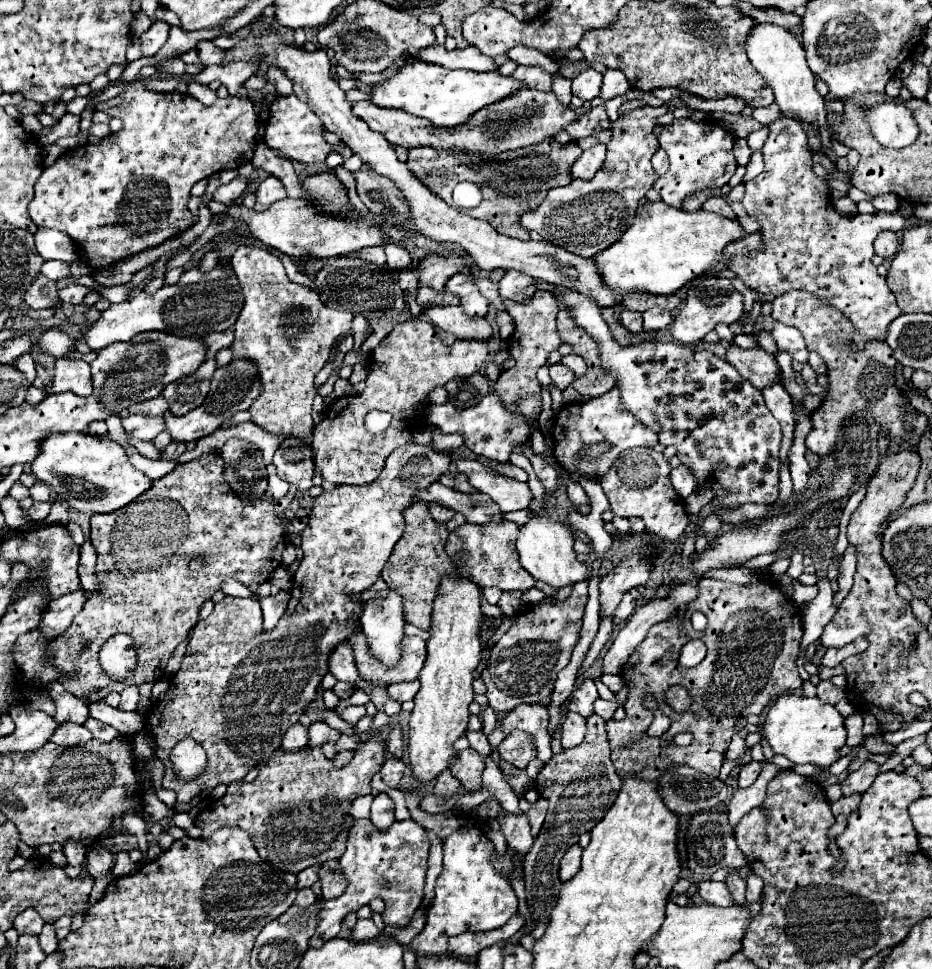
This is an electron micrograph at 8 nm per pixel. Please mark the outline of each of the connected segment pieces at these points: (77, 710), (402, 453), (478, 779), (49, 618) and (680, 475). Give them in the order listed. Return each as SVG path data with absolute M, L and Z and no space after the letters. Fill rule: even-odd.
M48 682L46 690L50 698L56 704L56 722L74 722L74 724L84 724L88 718L88 704L80 702L76 696L64 690L60 682Z
M406 444L388 456L380 476L372 484L336 486L332 492L322 492L320 496L316 496L308 516L308 526L302 532L300 548L304 552L304 560L296 570L296 614L290 614L290 618L284 618L280 622L280 632L262 630L262 612L258 600L236 596L226 596L214 606L214 612L208 618L200 620L190 630L190 640L180 670L173 677L164 700L150 708L146 716L148 730L152 732L156 744L156 758L166 766L162 788L174 790L178 796L174 810L192 810L200 800L210 796L218 784L232 784L236 780L242 780L254 766L266 762L272 752L278 750L284 732L298 722L308 702L314 700L314 692L322 676L328 672L328 654L358 626L348 622L358 620L362 604L350 602L346 594L362 592L378 580L380 570L390 558L394 544L404 534L404 508L416 502L416 494L420 490L428 488L428 484L424 484L426 480L438 480L448 468L450 454L440 454L430 444ZM184 736L192 736L208 754L208 766L202 776L196 778L196 782L178 782L168 760L170 750Z
M468 750L464 756L456 756L458 760L452 760L450 772L466 786L468 792L474 792L482 786L482 772L486 768L486 756L480 756L476 750Z
M82 588L52 600L52 608L48 608L48 612L42 612L42 616L40 616L38 632L44 638L60 636L70 626L72 618L80 612L84 600L86 600L86 596L84 596Z
M678 466L676 470L672 470L670 482L672 482L672 488L676 490L676 494L680 494L682 498L688 498L692 494L692 486L696 486L692 472L684 466Z

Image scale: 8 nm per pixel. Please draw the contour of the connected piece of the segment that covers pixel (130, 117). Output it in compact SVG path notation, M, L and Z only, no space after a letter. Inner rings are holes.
M136 82L116 98L96 104L96 108L116 114L124 122L124 128L102 138L100 144L84 144L64 152L52 166L44 168L36 180L34 200L28 204L30 218L36 224L68 234L78 248L80 260L92 270L106 270L142 250L180 236L194 224L194 216L186 206L192 186L214 172L236 170L254 156L258 112L250 98L244 96L218 98L216 104L204 106L188 94L156 94L144 90L142 82Z

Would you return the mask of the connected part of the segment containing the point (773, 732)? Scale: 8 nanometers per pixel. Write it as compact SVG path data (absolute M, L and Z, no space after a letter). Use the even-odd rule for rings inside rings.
M782 694L772 702L762 728L774 754L784 754L794 764L818 764L826 768L840 758L838 752L846 744L844 718L838 710L832 704L824 704L818 698L802 694Z

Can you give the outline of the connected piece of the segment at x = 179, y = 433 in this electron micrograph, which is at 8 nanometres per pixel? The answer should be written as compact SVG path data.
M232 360L230 364L218 368L212 376L210 382L210 392L204 400L202 406L198 406L196 410L184 414L184 416L174 416L172 412L166 412L166 432L172 436L172 440L176 442L192 442L198 440L210 432L214 432L226 418L230 418L234 412L238 410L248 410L252 400L260 394L260 378L258 378L258 370L252 362L248 360Z

